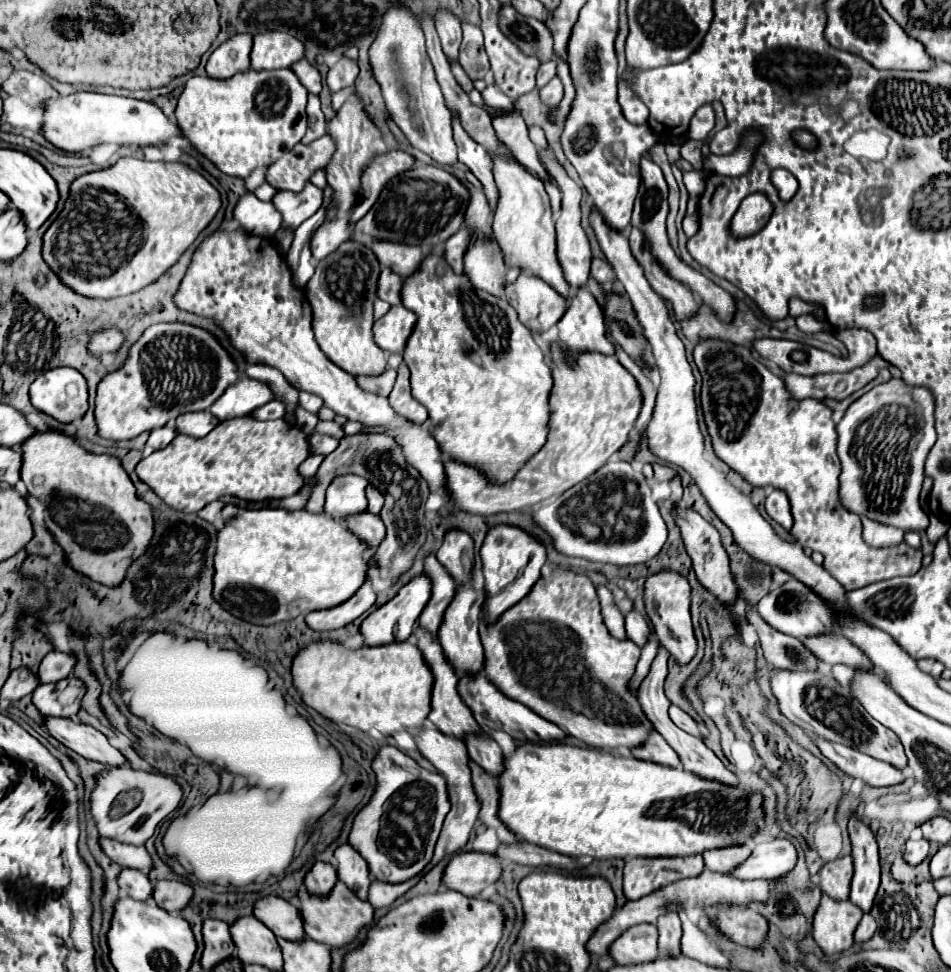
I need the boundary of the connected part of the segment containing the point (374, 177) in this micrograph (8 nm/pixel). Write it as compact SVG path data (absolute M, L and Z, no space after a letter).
M390 151L372 159L372 163L364 169L364 179L360 179L360 199L356 207L352 207L350 223L360 221L366 211L376 203L382 187L398 173L408 171L414 165L414 157L404 151Z

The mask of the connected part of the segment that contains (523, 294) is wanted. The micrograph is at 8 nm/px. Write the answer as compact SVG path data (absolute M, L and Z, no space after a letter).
M520 275L514 283L506 285L506 297L516 309L518 319L532 333L548 331L562 319L568 307L568 301L558 291L552 291L548 283L534 275Z

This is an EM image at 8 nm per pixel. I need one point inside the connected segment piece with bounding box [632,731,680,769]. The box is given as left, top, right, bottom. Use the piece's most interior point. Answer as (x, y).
(655, 749)

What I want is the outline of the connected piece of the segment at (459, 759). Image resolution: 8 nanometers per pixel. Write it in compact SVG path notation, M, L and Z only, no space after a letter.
M426 727L422 731L418 731L416 735L416 743L418 743L418 749L420 753L440 771L440 775L446 779L446 785L448 785L448 799L450 799L450 811L444 819L444 827L440 831L440 837L438 837L438 843L436 843L436 849L434 849L434 857L432 857L432 863L430 863L430 869L442 861L446 855L452 855L456 851L460 851L468 837L470 837L470 831L472 831L472 825L476 821L476 815L480 811L480 803L478 803L478 797L476 797L476 791L472 787L472 771L468 767L470 763L470 757L468 757L468 751L466 751L466 745L464 741L460 739L452 739L448 735L442 735L440 731L436 731L434 727Z

